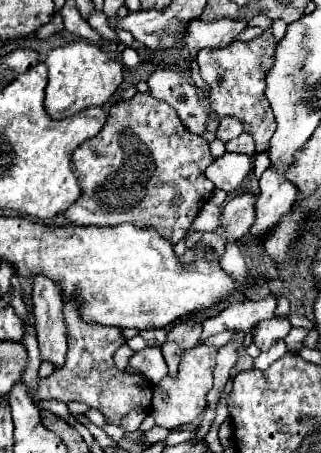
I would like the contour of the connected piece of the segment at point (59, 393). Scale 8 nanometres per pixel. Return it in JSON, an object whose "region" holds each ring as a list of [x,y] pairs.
{"region":[[[64,300],[64,322],[68,328],[68,354],[62,368],[54,370],[48,378],[38,378],[36,390],[28,390],[34,402],[40,400],[60,400],[68,402],[84,402],[90,408],[100,410],[110,424],[124,428],[126,432],[136,432],[142,420],[150,414],[152,390],[146,378],[134,378],[132,374],[122,374],[114,366],[112,354],[118,350],[126,338],[118,326],[98,326],[94,322],[84,322],[78,314],[78,306],[74,302]]]}

